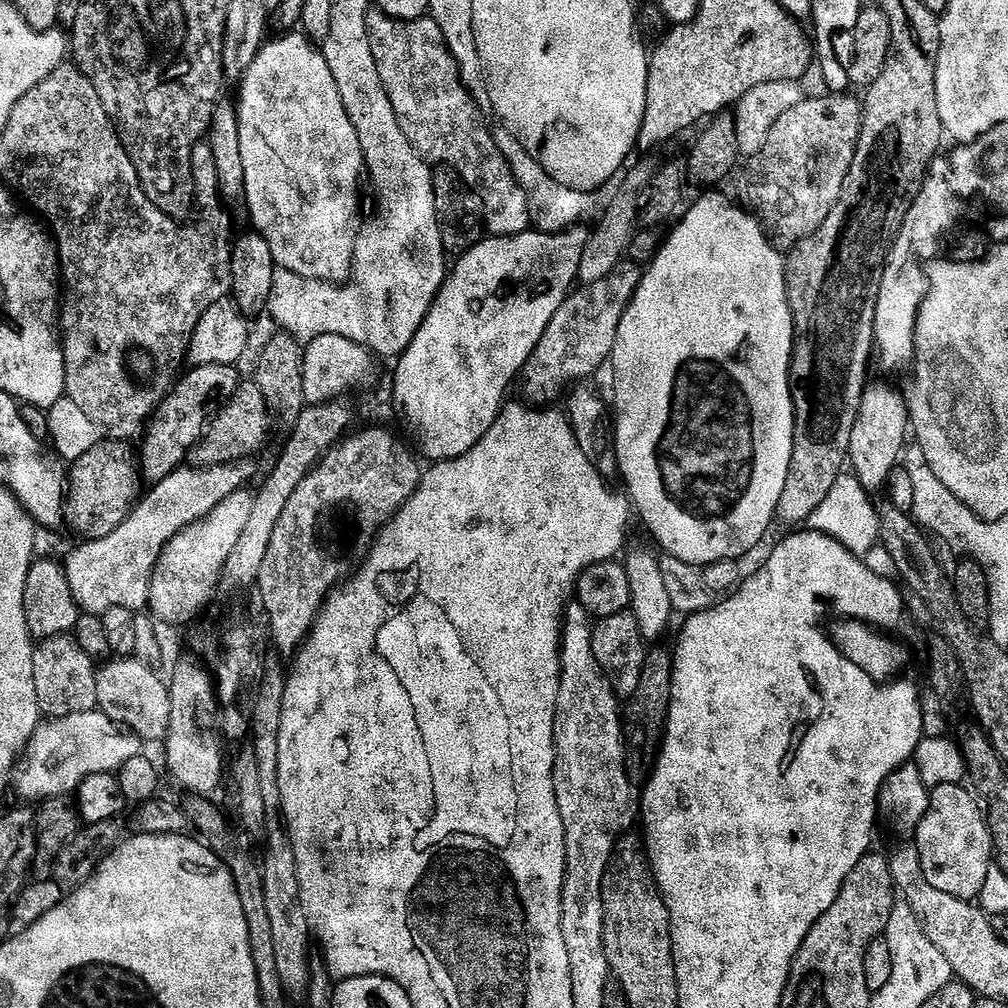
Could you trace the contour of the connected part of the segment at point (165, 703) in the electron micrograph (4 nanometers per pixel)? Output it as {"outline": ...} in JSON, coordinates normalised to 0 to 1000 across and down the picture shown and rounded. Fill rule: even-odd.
{"outline":[[[116,653],[107,663],[101,663],[95,673],[96,703],[113,718],[126,724],[132,731],[162,735],[169,720],[168,680],[163,679],[146,663],[139,653]]]}

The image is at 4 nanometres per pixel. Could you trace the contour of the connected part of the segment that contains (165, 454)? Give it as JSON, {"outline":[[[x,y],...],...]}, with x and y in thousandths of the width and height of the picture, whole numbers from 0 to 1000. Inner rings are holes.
{"outline":[[[203,362],[200,365],[191,364],[188,373],[180,372],[178,376],[171,382],[171,388],[167,390],[159,399],[154,411],[145,422],[145,428],[142,430],[141,438],[143,441],[137,444],[137,464],[143,472],[148,476],[148,481],[155,481],[172,467],[179,464],[184,459],[183,456],[187,452],[187,447],[190,443],[197,441],[204,432],[204,426],[207,424],[208,418],[213,414],[218,406],[225,403],[230,398],[230,393],[238,384],[239,374],[234,374],[235,366],[228,362]]]}

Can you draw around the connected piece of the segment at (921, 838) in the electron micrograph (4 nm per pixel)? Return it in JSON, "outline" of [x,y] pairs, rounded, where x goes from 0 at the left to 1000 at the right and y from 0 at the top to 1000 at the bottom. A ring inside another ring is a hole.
{"outline":[[[938,779],[924,787],[922,803],[907,828],[908,835],[913,848],[911,861],[927,883],[959,895],[971,890],[980,862],[986,857],[984,829],[975,806],[959,781]]]}

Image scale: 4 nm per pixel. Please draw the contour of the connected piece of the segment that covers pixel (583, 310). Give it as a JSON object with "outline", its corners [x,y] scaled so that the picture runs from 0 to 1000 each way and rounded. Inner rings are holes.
{"outline":[[[616,261],[593,280],[579,282],[576,290],[568,289],[550,312],[518,370],[519,396],[525,402],[547,402],[544,401],[547,397],[560,393],[562,387],[587,375],[598,361],[600,364],[604,360],[607,348],[611,346],[613,323],[623,311],[624,297],[635,287],[636,267],[623,261]]]}

